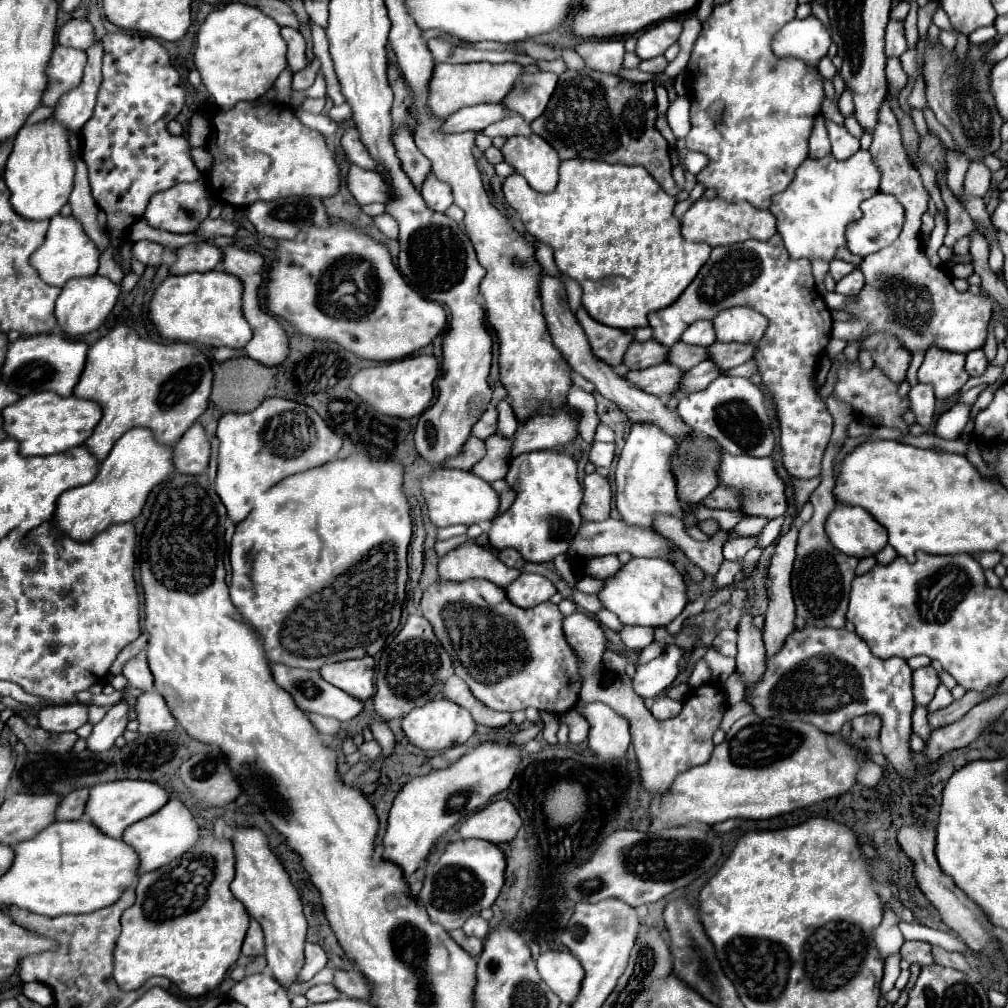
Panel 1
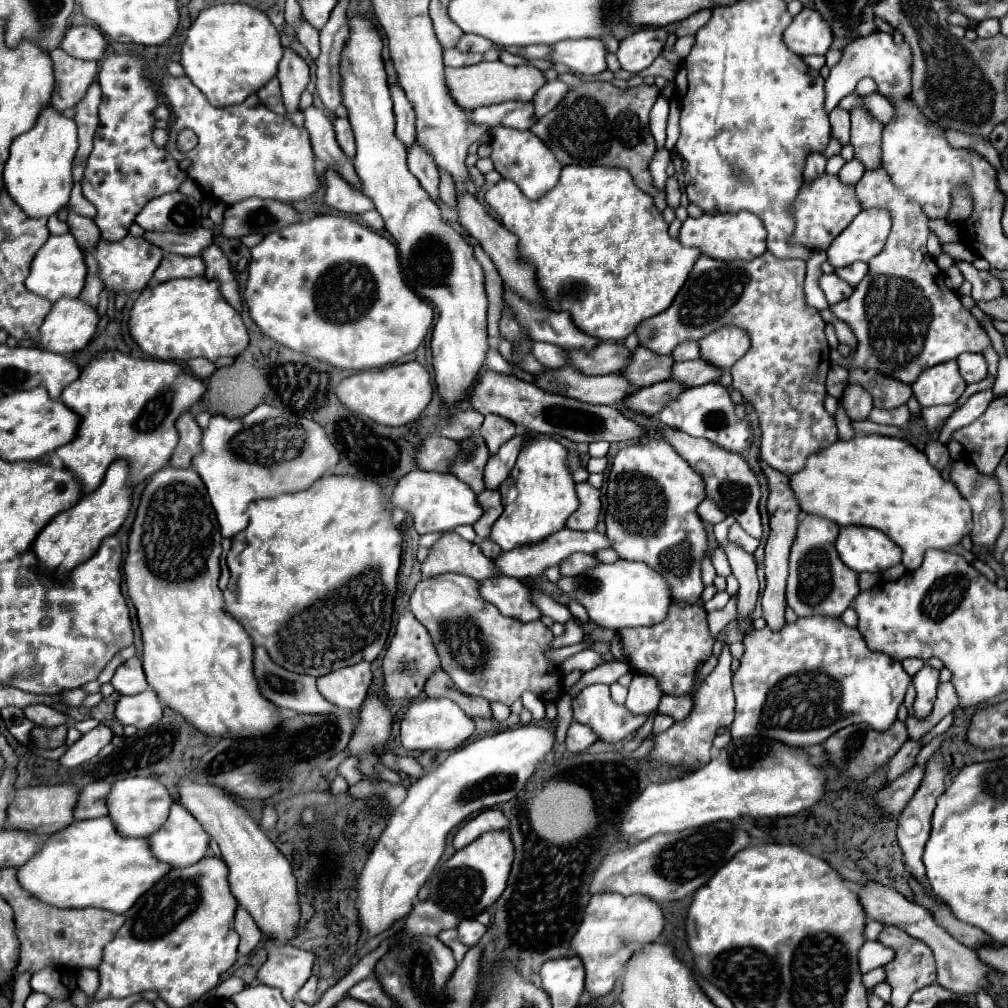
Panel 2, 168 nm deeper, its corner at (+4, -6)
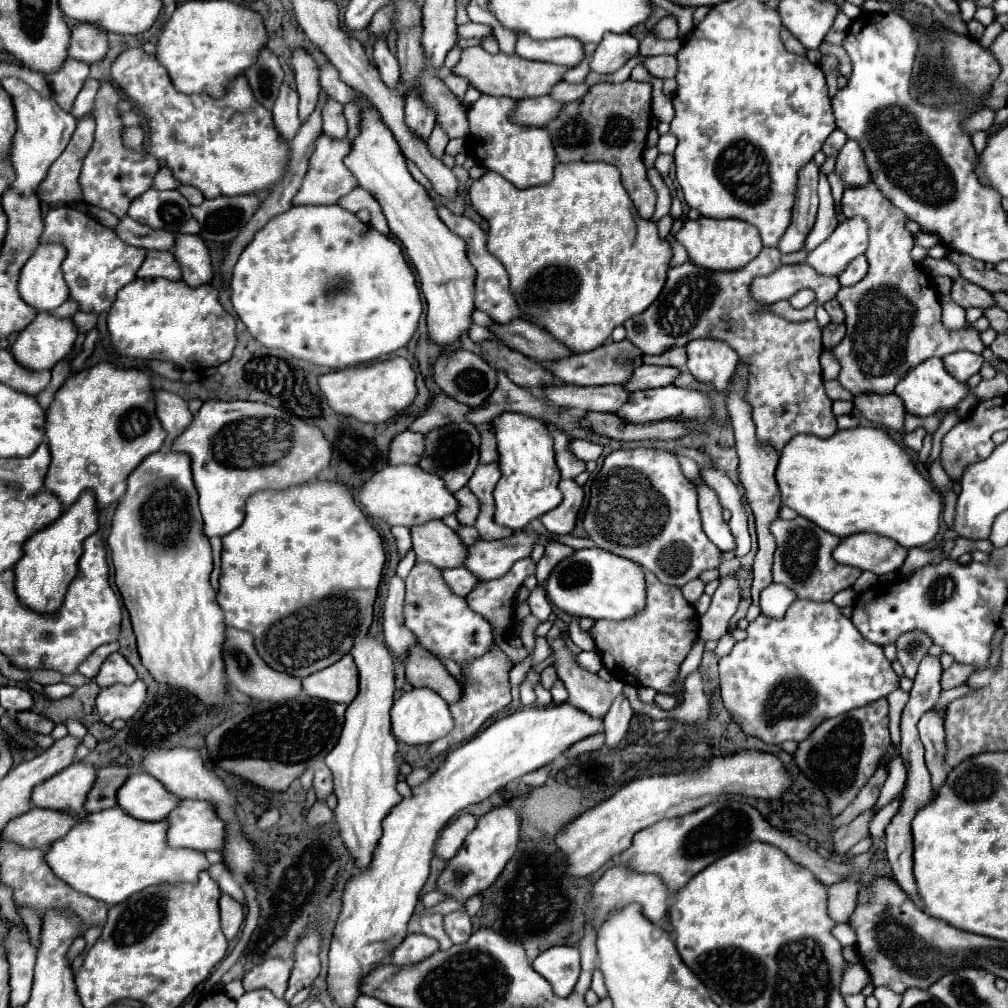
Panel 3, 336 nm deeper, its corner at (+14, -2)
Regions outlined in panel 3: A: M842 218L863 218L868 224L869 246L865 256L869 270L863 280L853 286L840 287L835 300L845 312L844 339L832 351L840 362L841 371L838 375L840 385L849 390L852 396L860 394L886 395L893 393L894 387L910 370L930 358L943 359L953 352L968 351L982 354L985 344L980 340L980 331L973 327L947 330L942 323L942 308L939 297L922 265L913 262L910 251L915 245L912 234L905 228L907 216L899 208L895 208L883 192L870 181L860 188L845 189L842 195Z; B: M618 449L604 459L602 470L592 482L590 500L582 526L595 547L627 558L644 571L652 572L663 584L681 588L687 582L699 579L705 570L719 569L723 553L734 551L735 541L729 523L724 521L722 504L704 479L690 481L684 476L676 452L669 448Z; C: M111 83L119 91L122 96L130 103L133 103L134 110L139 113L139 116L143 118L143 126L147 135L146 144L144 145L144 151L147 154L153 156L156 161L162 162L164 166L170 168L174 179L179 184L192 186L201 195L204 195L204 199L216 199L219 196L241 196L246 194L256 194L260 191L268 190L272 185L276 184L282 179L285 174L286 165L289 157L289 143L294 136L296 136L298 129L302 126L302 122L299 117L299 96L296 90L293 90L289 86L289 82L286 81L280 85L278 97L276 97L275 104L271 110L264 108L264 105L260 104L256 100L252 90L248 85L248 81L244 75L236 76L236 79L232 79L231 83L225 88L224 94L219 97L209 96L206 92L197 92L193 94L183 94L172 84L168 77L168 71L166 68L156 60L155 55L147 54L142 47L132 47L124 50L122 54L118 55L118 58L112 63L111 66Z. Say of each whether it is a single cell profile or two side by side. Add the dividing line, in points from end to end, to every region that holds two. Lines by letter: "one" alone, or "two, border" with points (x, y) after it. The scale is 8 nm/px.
A: one
B: two, border (695, 482), (697, 508), (700, 514), (702, 529), (705, 535), (722, 553)
C: two, border (271, 110), (275, 130), (288, 143)

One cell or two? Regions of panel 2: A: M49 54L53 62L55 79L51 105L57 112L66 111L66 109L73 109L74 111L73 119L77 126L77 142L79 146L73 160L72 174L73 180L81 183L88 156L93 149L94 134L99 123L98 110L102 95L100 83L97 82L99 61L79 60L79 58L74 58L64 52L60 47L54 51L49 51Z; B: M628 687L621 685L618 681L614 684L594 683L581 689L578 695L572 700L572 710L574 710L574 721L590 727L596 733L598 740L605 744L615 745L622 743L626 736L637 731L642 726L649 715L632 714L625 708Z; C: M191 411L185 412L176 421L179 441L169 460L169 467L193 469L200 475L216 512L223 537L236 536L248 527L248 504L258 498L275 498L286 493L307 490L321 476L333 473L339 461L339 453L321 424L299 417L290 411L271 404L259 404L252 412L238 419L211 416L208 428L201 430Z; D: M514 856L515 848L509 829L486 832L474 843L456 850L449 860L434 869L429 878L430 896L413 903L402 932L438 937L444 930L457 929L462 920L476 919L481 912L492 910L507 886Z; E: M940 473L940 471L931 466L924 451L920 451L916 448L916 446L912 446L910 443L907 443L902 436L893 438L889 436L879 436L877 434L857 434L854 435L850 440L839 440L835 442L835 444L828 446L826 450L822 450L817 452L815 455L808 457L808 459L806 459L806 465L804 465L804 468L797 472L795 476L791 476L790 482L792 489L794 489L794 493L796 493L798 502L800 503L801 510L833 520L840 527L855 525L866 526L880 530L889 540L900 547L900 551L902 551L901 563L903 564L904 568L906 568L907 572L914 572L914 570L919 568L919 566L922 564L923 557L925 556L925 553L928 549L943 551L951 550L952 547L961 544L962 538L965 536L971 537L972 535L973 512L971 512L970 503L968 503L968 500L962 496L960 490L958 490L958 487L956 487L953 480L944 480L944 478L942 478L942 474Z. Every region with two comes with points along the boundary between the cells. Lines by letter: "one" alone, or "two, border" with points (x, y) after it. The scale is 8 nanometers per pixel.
A: two, border (96, 81), (87, 88), (85, 94), (73, 108)
B: two, border (609, 685), (609, 695), (615, 701), (624, 705)
C: two, border (203, 431), (200, 440), (201, 449), (192, 458), (191, 464), (193, 468)
D: one
E: one

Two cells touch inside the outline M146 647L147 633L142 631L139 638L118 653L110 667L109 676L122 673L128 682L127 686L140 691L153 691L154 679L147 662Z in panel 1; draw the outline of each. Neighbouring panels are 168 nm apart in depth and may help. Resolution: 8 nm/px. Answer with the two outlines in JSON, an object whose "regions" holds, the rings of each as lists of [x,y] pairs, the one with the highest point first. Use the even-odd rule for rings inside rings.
{"regions":[[[[142,631],[141,636],[136,638],[134,642],[128,644],[128,646],[124,647],[119,653],[118,656],[114,659],[112,666],[110,667],[109,676],[117,676],[117,674],[122,673],[122,667],[124,664],[130,660],[130,658],[134,658],[139,652],[145,650],[147,647],[147,633]]],[[[142,650],[142,652],[139,652],[124,664],[122,675],[125,676],[128,682],[127,686],[131,688],[136,688],[140,691],[153,691],[155,689],[145,650]]]]}

